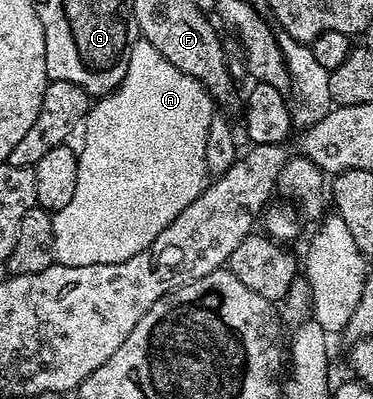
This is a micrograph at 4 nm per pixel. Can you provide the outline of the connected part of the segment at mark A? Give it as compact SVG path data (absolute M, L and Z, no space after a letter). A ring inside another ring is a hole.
M148 40L135 41L124 81L117 91L101 96L84 120L86 136L78 151L76 194L64 209L53 212L55 260L64 267L122 263L154 244L207 186L204 145L214 110L202 84L176 69Z

